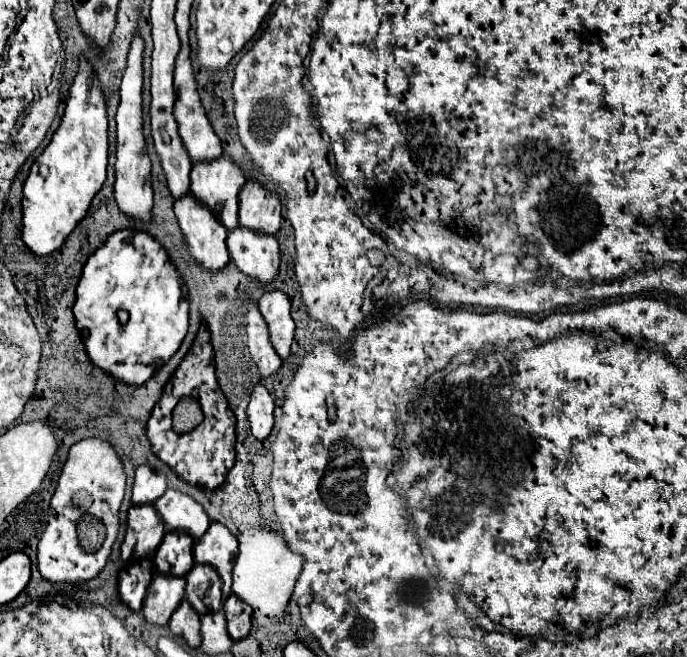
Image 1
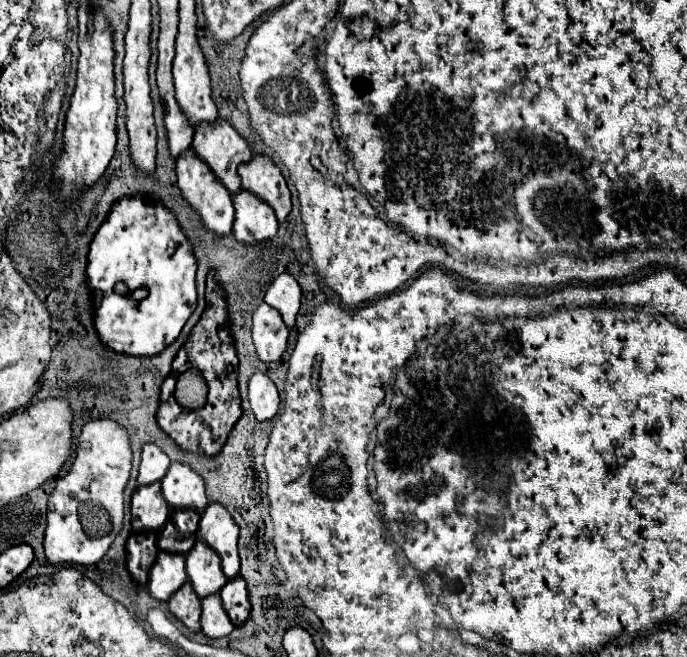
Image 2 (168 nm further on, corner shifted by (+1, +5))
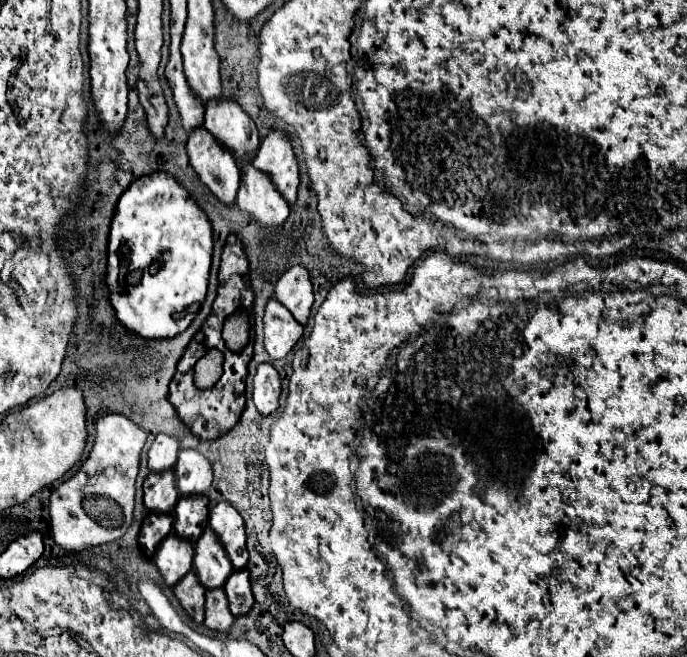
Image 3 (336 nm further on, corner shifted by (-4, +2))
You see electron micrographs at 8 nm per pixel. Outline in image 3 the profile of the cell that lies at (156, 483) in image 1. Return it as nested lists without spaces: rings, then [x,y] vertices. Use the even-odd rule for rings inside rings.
[[[159,433],[149,449],[149,469],[151,471],[165,471],[175,465],[179,453],[179,441],[173,435]]]

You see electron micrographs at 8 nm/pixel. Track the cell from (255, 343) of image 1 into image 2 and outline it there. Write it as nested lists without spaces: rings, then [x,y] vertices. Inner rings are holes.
[[[260,304],[254,310],[252,338],[254,338],[258,358],[262,362],[266,362],[266,364],[276,362],[284,354],[286,340],[288,340],[288,328],[272,306]]]

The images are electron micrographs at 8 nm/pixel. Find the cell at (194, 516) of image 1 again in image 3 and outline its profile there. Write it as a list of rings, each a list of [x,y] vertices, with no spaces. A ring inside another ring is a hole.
[[[183,449],[179,451],[175,475],[181,495],[197,495],[205,493],[211,487],[213,469],[211,463],[197,449]]]

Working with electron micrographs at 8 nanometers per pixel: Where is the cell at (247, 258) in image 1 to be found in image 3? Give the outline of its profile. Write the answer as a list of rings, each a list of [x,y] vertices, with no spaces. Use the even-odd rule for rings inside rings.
[[[251,163],[241,171],[237,205],[261,225],[279,225],[289,215],[289,203],[279,195],[279,191],[275,191],[271,179],[255,171]]]

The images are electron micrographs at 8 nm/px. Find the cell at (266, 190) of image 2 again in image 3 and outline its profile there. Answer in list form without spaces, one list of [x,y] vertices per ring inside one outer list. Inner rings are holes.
[[[277,129],[269,131],[269,135],[261,141],[253,165],[271,175],[279,193],[289,201],[289,205],[295,203],[299,185],[299,167],[289,135],[285,131]]]

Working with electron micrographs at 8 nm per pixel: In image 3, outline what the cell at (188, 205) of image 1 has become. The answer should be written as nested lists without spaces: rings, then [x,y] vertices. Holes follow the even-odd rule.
[[[201,127],[189,135],[187,151],[193,169],[211,193],[223,203],[235,203],[241,177],[235,159],[231,159],[231,155],[227,155],[227,151],[223,151],[223,147],[219,147],[219,143],[215,143],[215,139],[211,139]]]

